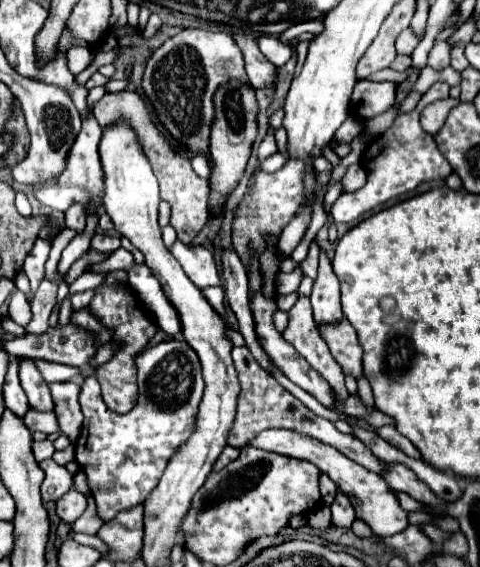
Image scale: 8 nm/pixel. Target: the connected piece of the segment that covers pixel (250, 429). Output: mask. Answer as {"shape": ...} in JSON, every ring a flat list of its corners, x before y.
{"shape":[[233,347,231,357,233,357,233,365,235,365,237,377,239,377,241,391,239,391,239,397,237,397,235,421,233,421,233,427,231,427,229,435,227,435,227,445,243,449,243,447,249,445,249,439,253,439,257,433,261,433,265,429,291,429,291,431,297,431,301,435,309,435,309,437,313,437,313,439,317,439,321,443,333,445,335,449,345,453,349,459,361,463,369,471,381,473,381,467,383,467,381,459,377,459,357,437,339,433,331,421,327,421,327,419,315,415,313,411,309,411,297,397,293,397,287,389,283,389,275,381,275,377,267,375,267,371,263,371,255,363,255,359,249,353,247,347]]}

